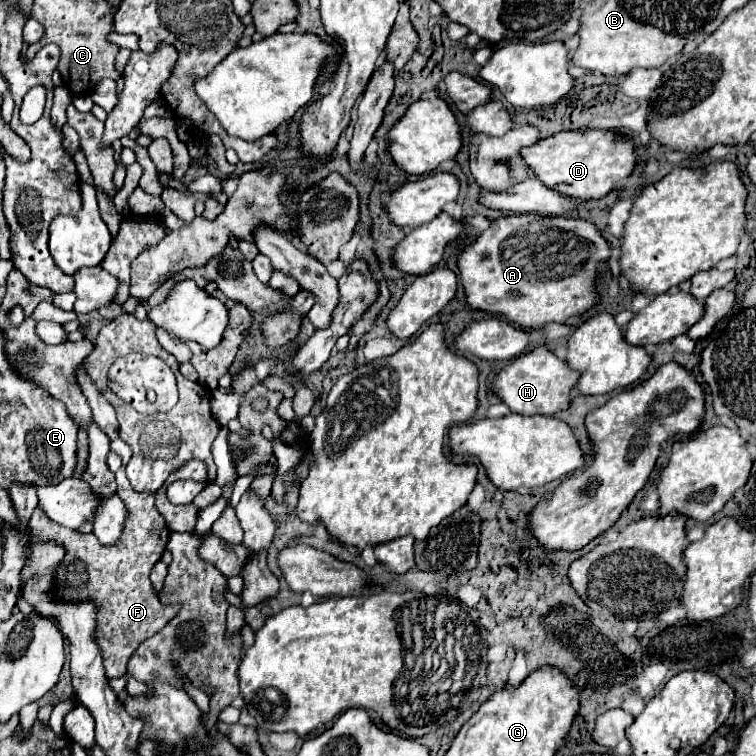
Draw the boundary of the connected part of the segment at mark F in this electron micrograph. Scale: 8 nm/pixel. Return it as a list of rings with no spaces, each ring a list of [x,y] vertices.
[[[117,437],[117,441],[111,441],[111,449],[123,461],[115,477],[117,477],[117,495],[123,499],[127,509],[123,533],[117,543],[101,545],[93,533],[81,535],[75,529],[65,529],[55,521],[51,521],[49,517],[45,517],[45,513],[41,513],[39,507],[31,515],[29,529],[33,543],[55,541],[61,547],[65,547],[65,557],[53,569],[53,577],[55,577],[53,585],[57,591],[53,597],[63,603],[65,601],[81,603],[85,599],[95,603],[97,607],[95,639],[101,645],[101,657],[107,677],[125,677],[127,661],[133,655],[133,651],[139,647],[141,641],[145,641],[145,637],[151,637],[153,633],[163,629],[169,619],[173,619],[177,605],[161,605],[157,591],[149,581],[149,573],[153,565],[159,561],[169,541],[169,529],[165,525],[165,519],[153,507],[153,495],[133,491],[125,475],[125,467],[131,459],[131,447]]]

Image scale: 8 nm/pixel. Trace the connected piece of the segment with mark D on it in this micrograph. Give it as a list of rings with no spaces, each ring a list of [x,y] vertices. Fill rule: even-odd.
[[[599,129],[587,133],[561,131],[557,135],[537,141],[531,147],[523,147],[519,155],[545,187],[565,197],[583,201],[605,197],[617,181],[631,175],[637,163],[637,153],[631,137],[623,135],[617,137],[611,131],[599,131]]]

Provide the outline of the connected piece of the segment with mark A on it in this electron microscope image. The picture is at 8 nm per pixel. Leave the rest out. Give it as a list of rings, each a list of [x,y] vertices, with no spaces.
[[[527,213],[491,221],[489,229],[477,235],[477,239],[457,255],[457,267],[469,309],[503,315],[505,321],[523,329],[541,329],[545,323],[565,323],[595,305],[595,271],[601,273],[607,269],[607,259],[609,243],[593,223],[571,217],[543,217]]]

